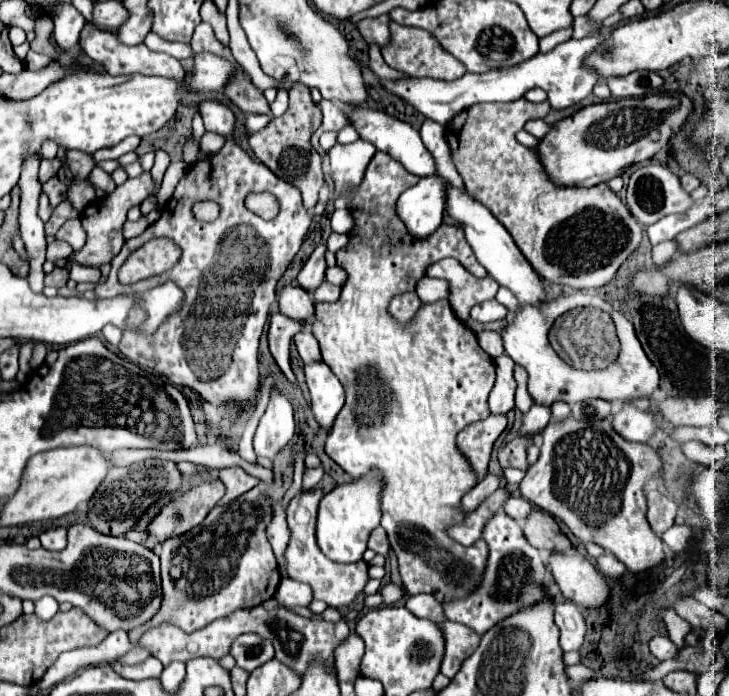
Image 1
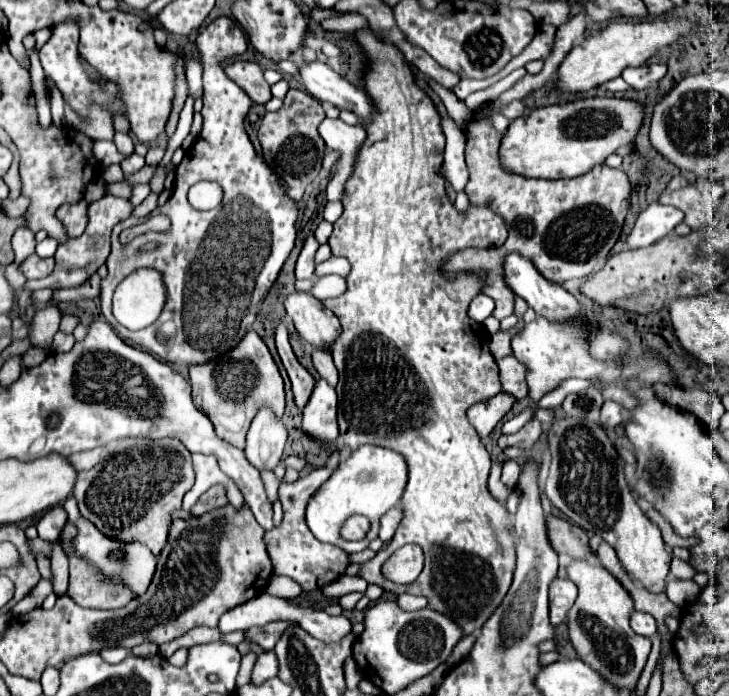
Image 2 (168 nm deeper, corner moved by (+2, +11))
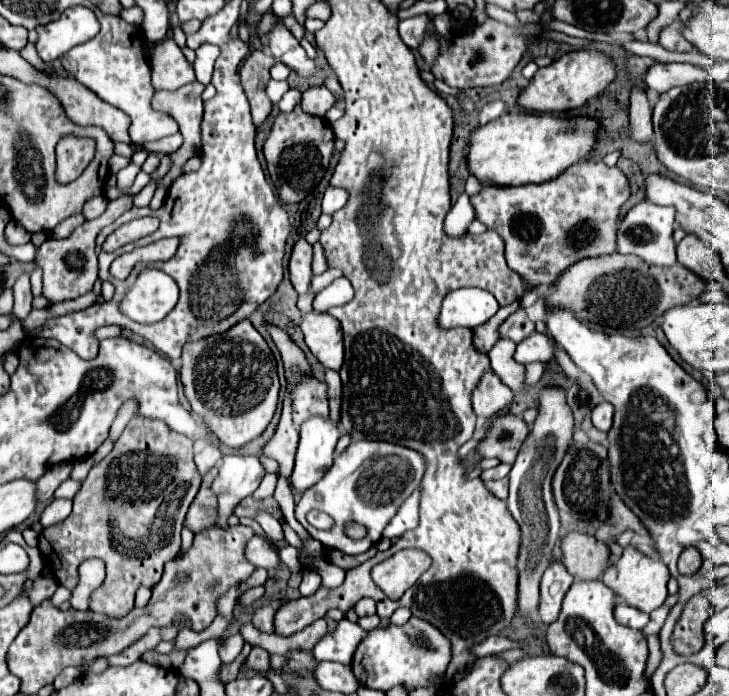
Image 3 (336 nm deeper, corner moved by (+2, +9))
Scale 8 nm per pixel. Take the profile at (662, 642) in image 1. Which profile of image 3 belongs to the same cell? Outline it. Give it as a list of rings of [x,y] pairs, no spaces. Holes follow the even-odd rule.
[[[616,603],[616,607],[614,607],[614,617],[622,623],[622,625],[626,625],[626,627],[630,627],[630,629],[638,629],[638,631],[642,631],[646,625],[648,625],[648,621],[650,621],[650,615],[648,613],[642,613],[642,611],[636,611],[636,607],[628,607],[626,603]]]

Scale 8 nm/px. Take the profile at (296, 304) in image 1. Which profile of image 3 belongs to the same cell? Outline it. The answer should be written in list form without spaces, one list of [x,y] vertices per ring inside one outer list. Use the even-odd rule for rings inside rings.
[[[312,311],[302,315],[300,329],[304,333],[304,341],[308,349],[316,355],[316,359],[324,367],[338,371],[344,359],[340,321],[328,313]]]

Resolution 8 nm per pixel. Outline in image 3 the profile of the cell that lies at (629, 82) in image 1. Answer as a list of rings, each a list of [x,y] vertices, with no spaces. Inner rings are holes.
[[[656,63],[644,75],[646,87],[658,93],[668,91],[670,87],[688,85],[694,81],[712,81],[712,77],[706,69],[688,65],[688,63]]]

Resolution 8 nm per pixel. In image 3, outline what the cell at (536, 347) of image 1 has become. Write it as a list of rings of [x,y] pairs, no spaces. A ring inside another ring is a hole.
[[[534,331],[524,341],[518,343],[514,359],[518,363],[534,363],[534,361],[538,361],[538,363],[550,365],[552,361],[556,361],[556,341],[546,333]]]

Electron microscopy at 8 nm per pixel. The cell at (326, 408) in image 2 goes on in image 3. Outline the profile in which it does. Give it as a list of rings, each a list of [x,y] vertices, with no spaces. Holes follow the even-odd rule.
[[[314,415],[302,423],[296,467],[290,477],[294,489],[306,491],[324,477],[334,461],[334,447],[338,439],[340,429],[330,417]]]

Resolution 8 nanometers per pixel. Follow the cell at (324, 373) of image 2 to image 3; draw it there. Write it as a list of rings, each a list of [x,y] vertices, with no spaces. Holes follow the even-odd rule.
[[[326,369],[326,385],[328,385],[328,405],[330,405],[330,415],[334,423],[338,423],[338,413],[340,413],[340,397],[342,397],[342,383],[340,375],[336,371]]]

